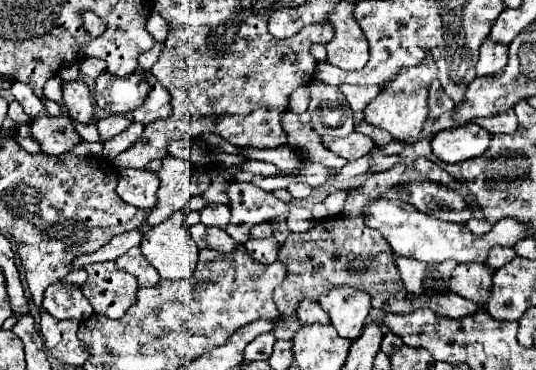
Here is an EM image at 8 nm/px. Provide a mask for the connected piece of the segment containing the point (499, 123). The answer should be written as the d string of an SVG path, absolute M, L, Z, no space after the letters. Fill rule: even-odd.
M506 110L502 114L496 114L494 118L478 118L474 122L480 124L490 134L512 134L516 130L516 126L518 126L514 110Z

